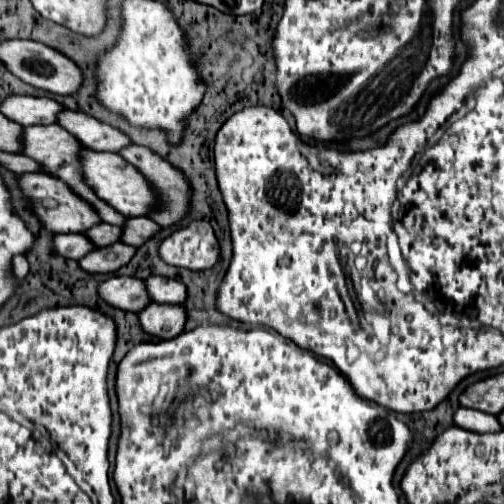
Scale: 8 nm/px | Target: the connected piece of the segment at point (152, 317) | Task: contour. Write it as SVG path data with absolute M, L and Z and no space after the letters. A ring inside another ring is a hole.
M151 302L137 312L141 328L157 338L175 338L183 332L183 306L179 304L155 304Z

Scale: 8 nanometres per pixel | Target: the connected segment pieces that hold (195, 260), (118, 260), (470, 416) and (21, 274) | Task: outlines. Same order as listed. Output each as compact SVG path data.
M193 220L161 240L159 256L171 266L207 270L219 258L219 244L209 222Z
M115 242L115 244L111 244L111 246L93 248L87 256L83 256L83 258L79 260L79 266L81 266L85 272L109 274L109 272L115 272L115 270L119 270L121 266L125 266L125 264L131 260L133 254L135 254L135 248L133 248L133 246Z
M457 408L457 412L453 414L453 422L455 426L473 430L473 432L499 432L501 424L497 422L495 416L491 414L483 414L479 410L471 410L471 408Z
M16 255L12 263L14 275L18 279L23 279L29 273L29 263L24 255Z

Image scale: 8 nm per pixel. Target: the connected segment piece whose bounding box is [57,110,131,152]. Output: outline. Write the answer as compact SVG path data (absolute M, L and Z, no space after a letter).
M61 110L57 114L57 124L65 128L71 136L75 136L89 150L117 152L119 148L125 148L127 144L131 144L125 134L83 112Z

